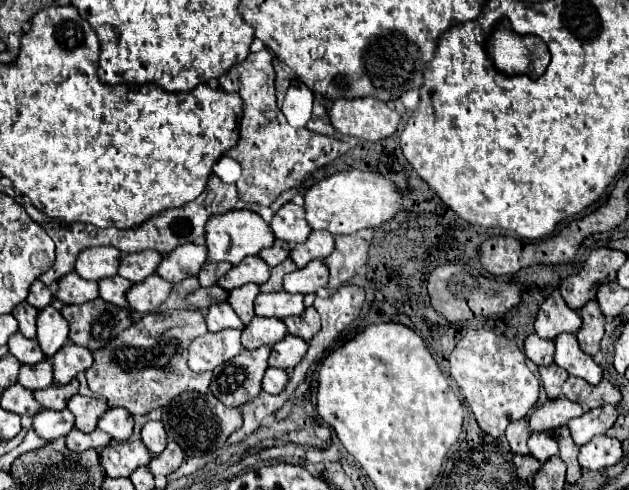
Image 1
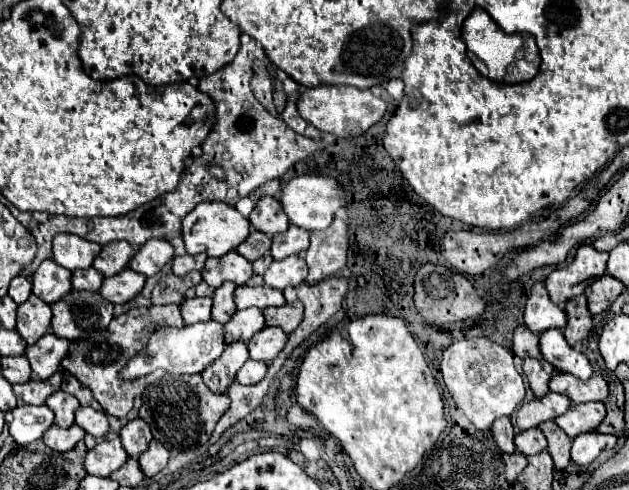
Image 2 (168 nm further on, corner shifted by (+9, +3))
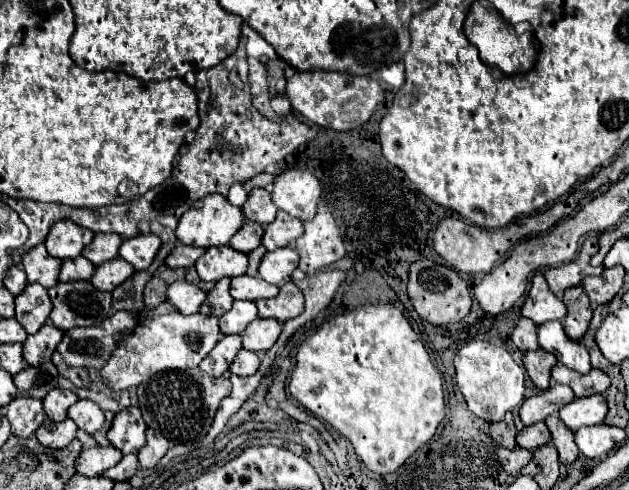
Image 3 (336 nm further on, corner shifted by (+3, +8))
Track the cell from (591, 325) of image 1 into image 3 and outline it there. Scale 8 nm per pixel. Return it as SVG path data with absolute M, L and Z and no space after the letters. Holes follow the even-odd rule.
M583 286L569 288L563 294L563 302L567 306L567 318L563 324L565 334L571 340L581 340L583 334L587 332L591 316L593 316L593 308L591 308L591 302L589 302Z

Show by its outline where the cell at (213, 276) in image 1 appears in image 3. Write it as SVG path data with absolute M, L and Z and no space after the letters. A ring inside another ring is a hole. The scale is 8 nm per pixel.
M177 244L175 250L167 256L165 264L169 268L189 268L203 256L203 252L205 252L205 248L193 248L193 246Z

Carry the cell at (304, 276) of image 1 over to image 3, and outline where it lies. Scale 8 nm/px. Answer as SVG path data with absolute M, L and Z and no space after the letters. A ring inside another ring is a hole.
M291 246L279 248L275 252L267 252L259 266L259 276L269 284L281 284L283 280L291 278L293 270L299 266L297 250Z

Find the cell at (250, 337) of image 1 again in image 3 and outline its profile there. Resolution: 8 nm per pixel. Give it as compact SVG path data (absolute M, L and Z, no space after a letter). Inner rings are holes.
M235 300L233 308L219 318L221 332L223 334L243 334L243 328L247 328L255 318L257 318L255 302Z

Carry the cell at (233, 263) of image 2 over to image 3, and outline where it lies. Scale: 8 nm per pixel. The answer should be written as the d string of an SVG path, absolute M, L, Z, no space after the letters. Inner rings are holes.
M219 246L219 248L209 248L195 264L195 270L201 280L205 282L217 282L223 276L235 278L247 272L247 254L237 252L235 248L229 246Z

